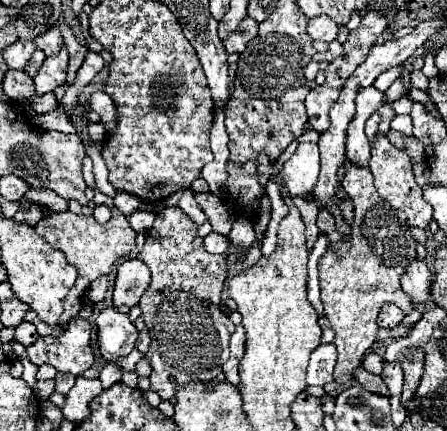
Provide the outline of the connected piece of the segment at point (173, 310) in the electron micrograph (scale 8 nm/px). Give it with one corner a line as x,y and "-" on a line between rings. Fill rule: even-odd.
175,206
165,208
157,214
155,224
145,234
145,246
137,254
141,262
145,262
151,270
151,284
145,290
145,294
139,300
141,316
147,324
151,344
145,354
145,358
151,364
151,388
157,390
161,400
171,400
177,392
177,388
189,384
189,382
211,382
223,372
223,364
229,358
229,336
235,330
235,324
219,310
221,302
221,290
227,278
225,270
225,256
221,254
209,254
203,246
203,238
197,234
197,224
187,218
185,212
181,212

